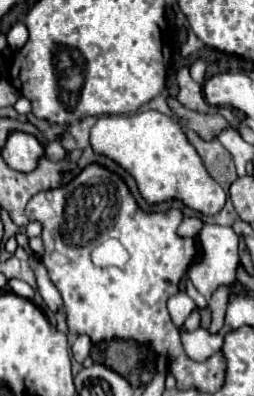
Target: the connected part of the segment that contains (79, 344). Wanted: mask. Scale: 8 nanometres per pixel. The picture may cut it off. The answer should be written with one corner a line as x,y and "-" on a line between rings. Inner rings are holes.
78,335
76,341
72,343
72,355
78,363
84,363
84,359
90,355
90,347
92,347
92,341
88,335

